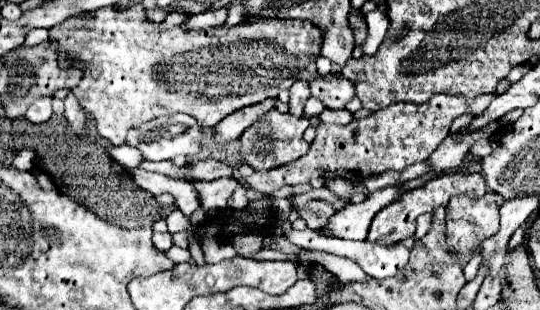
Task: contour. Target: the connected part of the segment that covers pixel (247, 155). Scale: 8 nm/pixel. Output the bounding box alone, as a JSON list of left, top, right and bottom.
[240,109,310,171]

